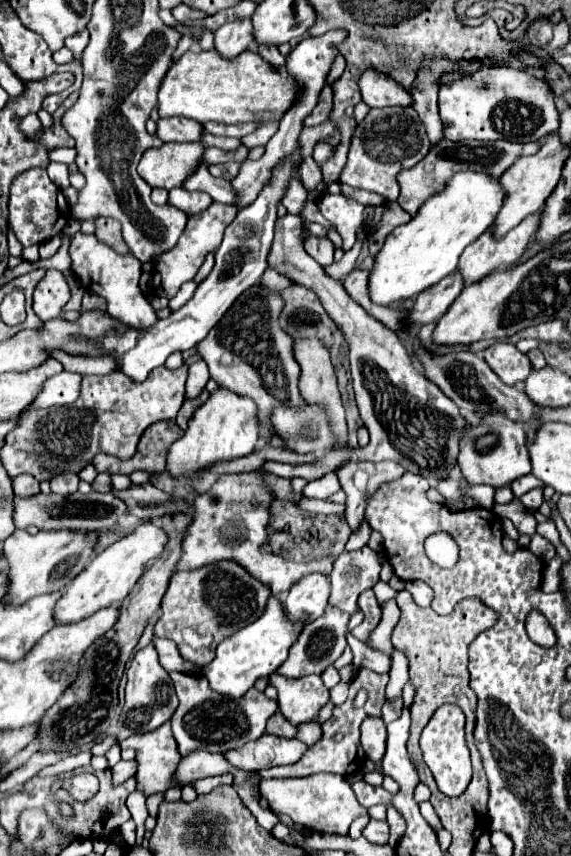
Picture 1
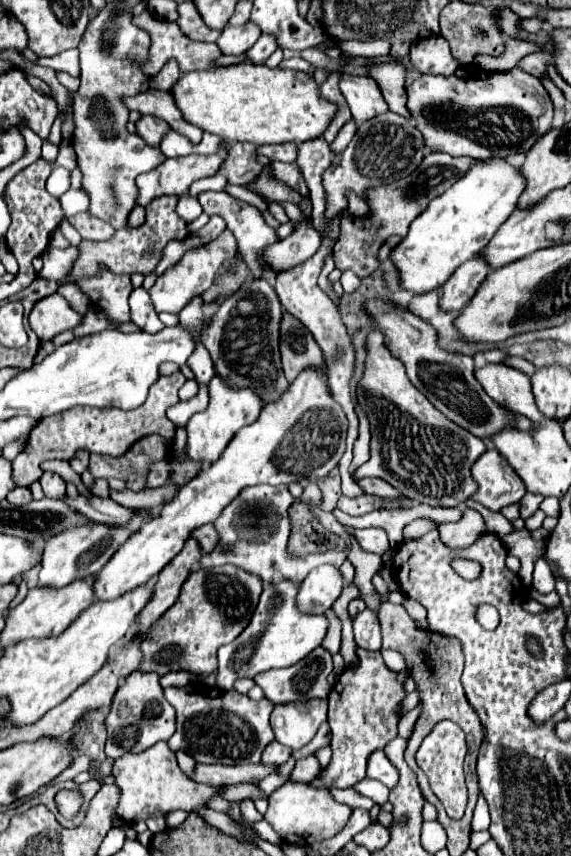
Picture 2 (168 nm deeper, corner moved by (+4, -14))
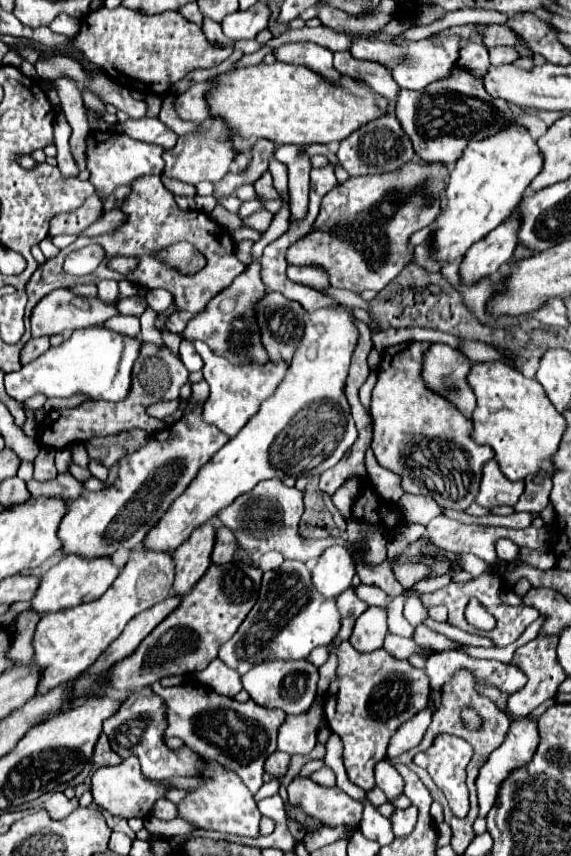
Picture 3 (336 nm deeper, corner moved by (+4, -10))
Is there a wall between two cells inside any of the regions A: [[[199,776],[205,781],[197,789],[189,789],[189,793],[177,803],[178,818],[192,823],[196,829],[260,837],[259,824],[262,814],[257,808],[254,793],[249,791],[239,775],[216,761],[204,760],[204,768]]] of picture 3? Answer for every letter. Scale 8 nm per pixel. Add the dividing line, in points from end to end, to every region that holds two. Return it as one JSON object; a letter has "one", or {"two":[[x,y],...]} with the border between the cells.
{"A":"one"}

